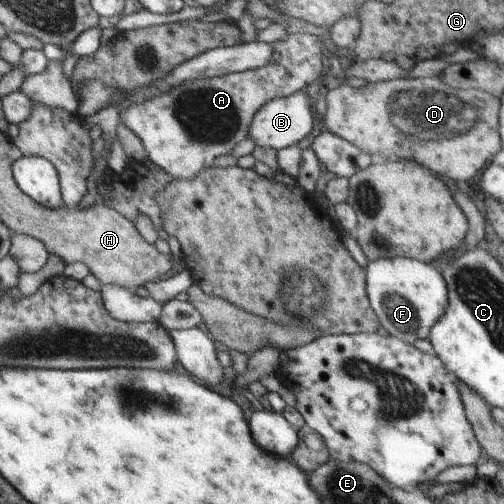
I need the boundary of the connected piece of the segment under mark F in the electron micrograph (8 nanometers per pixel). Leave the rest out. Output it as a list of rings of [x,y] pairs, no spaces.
[[[411,257],[369,261],[365,269],[365,293],[380,325],[406,344],[413,344],[418,339],[428,340],[432,326],[442,318],[448,306],[445,276],[429,263]]]

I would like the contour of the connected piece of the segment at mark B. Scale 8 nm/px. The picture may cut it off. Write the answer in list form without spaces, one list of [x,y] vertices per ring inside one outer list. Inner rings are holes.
[[[302,90],[290,94],[290,96],[282,96],[282,98],[274,98],[274,100],[266,102],[265,107],[254,118],[250,129],[250,138],[254,140],[256,146],[272,148],[276,151],[299,143],[313,130],[314,119],[311,106],[313,105],[310,102],[308,92]]]

